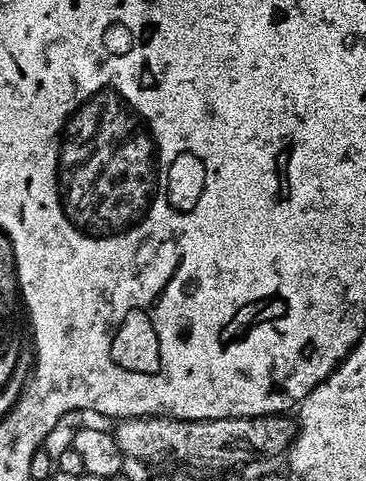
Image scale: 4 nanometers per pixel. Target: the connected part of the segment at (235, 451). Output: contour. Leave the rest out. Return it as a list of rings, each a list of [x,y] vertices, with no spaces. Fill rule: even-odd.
[[[288,414],[225,417],[215,420],[177,420],[169,417],[124,418],[114,428],[116,446],[124,458],[135,461],[163,461],[172,457],[187,465],[219,465],[246,453],[264,453],[267,457],[286,454],[295,443],[298,422]]]

